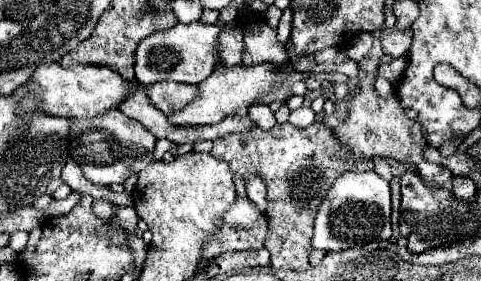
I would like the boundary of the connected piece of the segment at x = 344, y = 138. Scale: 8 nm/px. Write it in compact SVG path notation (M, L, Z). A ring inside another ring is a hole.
M368 78L360 80L360 90L356 92L356 96L350 104L350 114L334 130L334 134L348 148L348 154L354 154L356 158L372 160L374 156L382 156L382 158L394 158L400 162L412 162L414 166L418 162L416 168L418 168L418 172L426 184L434 184L434 186L452 190L452 172L444 166L430 164L420 156L422 150L418 150L418 148L426 146L426 140L424 140L420 126L414 120L406 118L400 102L394 94L390 98L378 96L378 92L372 86L372 80L368 80ZM402 150L404 150L404 154L402 154Z

